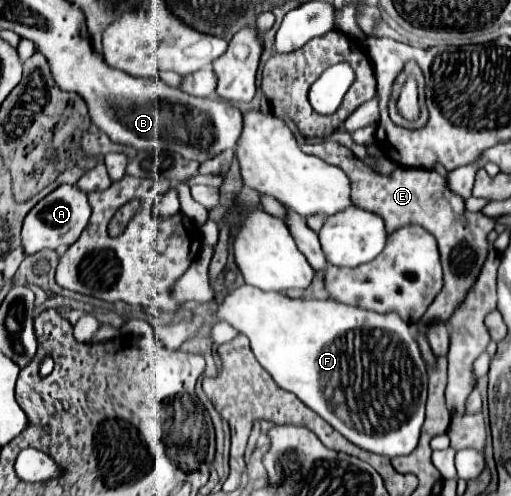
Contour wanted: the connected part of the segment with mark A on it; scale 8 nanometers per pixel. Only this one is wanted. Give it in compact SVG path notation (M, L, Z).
M57 187L53 193L49 193L45 199L41 199L25 217L23 223L23 249L27 255L37 253L41 249L57 249L61 245L71 245L81 235L81 231L87 227L91 215L91 207L87 201L87 195L73 187Z

